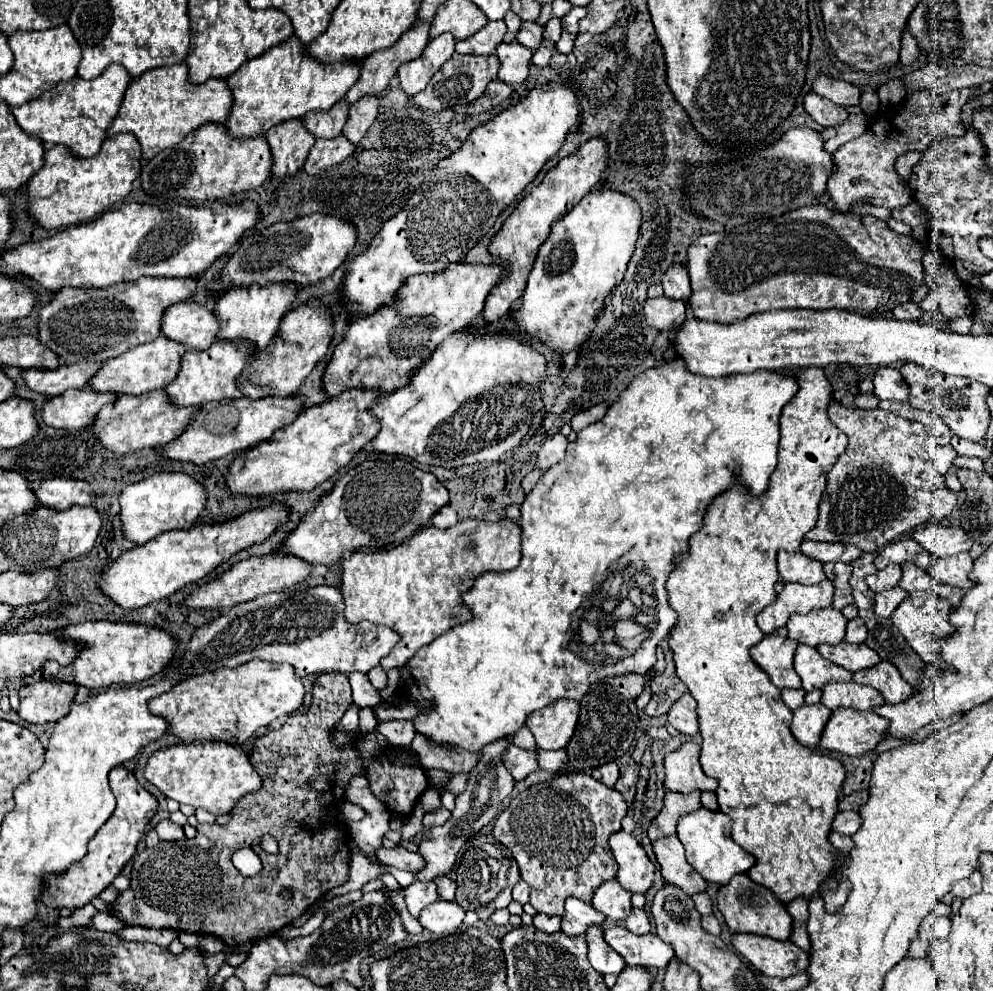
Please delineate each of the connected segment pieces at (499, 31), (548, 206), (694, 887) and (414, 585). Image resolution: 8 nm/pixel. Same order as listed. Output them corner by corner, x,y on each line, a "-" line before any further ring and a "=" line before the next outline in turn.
488,21
484,29
480,29
470,39
458,41
456,51
458,53
474,53
474,55
492,55
496,47
502,43
502,37
506,33
504,21
=
588,139
584,141
576,155
568,155
558,161
556,167
552,167
542,183
534,187
516,207
516,211
504,221
502,229
494,235
490,243
490,253
510,261
510,275
502,279
488,295
486,307
484,307
484,319
488,323
504,317
512,305
522,297
528,281
528,273
532,271
532,265
536,261
540,245
550,235
550,225
558,219
562,219
584,195
592,191
594,185
602,181
602,171
608,165
608,147
604,147
604,139
=
676,837
658,839
652,843
652,847
654,847
654,855
660,863
662,877
668,885
680,887
680,891
688,893
690,897
708,889
708,883
700,875
696,875
696,871
686,861
684,847
=
508,517
488,523
480,519
466,519
458,521
450,529
438,529
438,527
426,527
412,535
408,541
402,545
390,549
390,551
356,551
350,553
342,559
342,595
344,595
344,615
350,623
360,623
362,619
368,619
376,625
386,625
394,631
400,633
400,641
396,643
394,651
388,653
382,661
380,667
384,671
390,671
394,667
402,667
412,655
432,643
440,633
450,631
456,625
466,623
472,619
468,613
468,607
462,601
462,593
468,591
466,587
474,583
476,575
486,573
486,571
508,571
518,567
522,553
520,553
520,543
522,543
522,531
520,523
512,521

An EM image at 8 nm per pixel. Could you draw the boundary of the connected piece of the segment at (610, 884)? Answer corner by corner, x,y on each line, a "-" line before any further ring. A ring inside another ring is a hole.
616,879
604,881
592,897
592,907
604,913
610,921
622,923
632,913
632,893
626,891

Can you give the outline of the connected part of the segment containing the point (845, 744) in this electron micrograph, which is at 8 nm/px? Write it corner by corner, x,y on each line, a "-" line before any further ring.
838,709
832,713
820,745
828,751
862,757
872,753
876,745
888,737
888,719
874,711

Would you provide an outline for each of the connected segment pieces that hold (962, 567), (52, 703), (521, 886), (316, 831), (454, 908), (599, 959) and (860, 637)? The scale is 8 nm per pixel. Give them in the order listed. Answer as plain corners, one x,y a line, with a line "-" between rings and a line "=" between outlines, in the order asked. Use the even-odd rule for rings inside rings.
960,553
954,557
932,557
930,575
932,575
932,591
940,597
946,595
946,587
952,589
970,589
974,583
968,579
974,561
968,553
=
40,679
20,687
18,715
28,723
56,723
68,715
74,703
78,685
56,683
54,679
=
518,881
518,883
516,883
516,887
514,887
514,891
512,891
512,897
514,897
514,901
518,901
520,905
526,905
526,903
528,903
528,891
530,891
528,883
524,883
524,881
=
324,673
314,679
312,685
312,703
286,719
286,723
274,729
272,737
260,737
254,743
250,761
258,775
262,777
262,789
246,795
238,801
232,811
232,819
228,825
198,825
198,835
194,839
180,841
160,841
152,849
144,849
136,861
132,863
132,883
130,887
116,899
114,915
132,925
144,925
154,929
176,929
176,931
194,931
194,933
212,933
220,937
226,945
244,945
256,939
274,935
286,925
292,925
302,913
306,913
320,897
324,897
330,889
340,887
348,881
350,873
350,837
342,825
332,821
322,823
322,815
328,805
338,805
346,797
346,787
350,779
358,773
366,773
370,783
370,791
386,805
388,811
406,817
414,811
420,795
430,787
426,769
420,765
404,765
396,759
392,747
384,747
378,755
364,759
360,755
358,743
360,737
352,739
348,745
340,747
334,743
336,723
342,719
346,709
350,707
350,683
344,673
-
270,833
280,843
280,853
270,855
262,851
260,841
-
240,847
252,847
264,863
264,869
256,877
240,875
232,865
232,853
-
292,887
294,899
290,903
280,899
280,889
=
436,901
428,909
424,909
418,917
424,929
437,937
445,937
456,933
462,925
464,909
456,901
=
592,925
586,931
586,941
588,941
588,959
590,965
600,973
600,975
620,975
620,971
626,967
624,959
608,947
608,943
602,937
602,929
=
852,619
852,621
848,621
848,627
846,627
846,637
844,637
844,641
848,641
848,643
856,643
856,645
860,645
860,643
864,643
866,641
866,625
864,625
864,621
862,619

